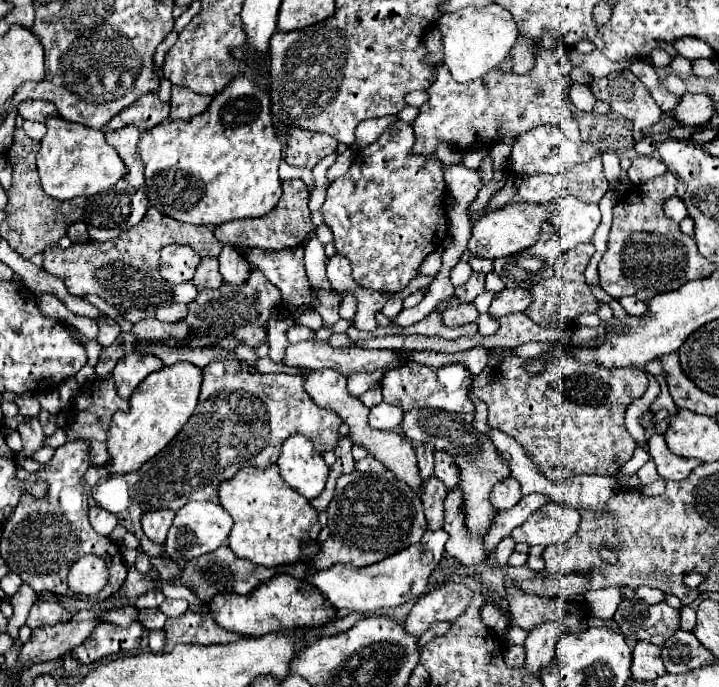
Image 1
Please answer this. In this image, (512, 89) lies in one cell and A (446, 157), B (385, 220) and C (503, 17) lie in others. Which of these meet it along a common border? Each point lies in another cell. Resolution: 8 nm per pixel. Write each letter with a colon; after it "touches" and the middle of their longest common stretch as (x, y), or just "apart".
A: touches (449, 146)
B: touches (413, 145)
C: touches (468, 80)

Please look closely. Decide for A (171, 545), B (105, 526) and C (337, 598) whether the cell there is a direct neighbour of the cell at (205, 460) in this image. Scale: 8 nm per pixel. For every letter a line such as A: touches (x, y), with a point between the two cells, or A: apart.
A: touches (199, 500)
B: touches (109, 512)
C: apart

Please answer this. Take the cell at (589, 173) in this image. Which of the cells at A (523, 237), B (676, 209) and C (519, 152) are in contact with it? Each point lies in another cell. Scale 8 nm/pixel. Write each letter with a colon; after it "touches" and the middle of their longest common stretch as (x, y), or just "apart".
A: touches (531, 202)
B: apart
C: touches (562, 172)

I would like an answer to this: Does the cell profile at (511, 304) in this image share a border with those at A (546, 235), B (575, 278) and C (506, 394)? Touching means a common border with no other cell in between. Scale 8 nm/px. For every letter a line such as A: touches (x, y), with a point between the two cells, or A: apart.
A: touches (517, 287)
B: touches (531, 301)
C: apart

